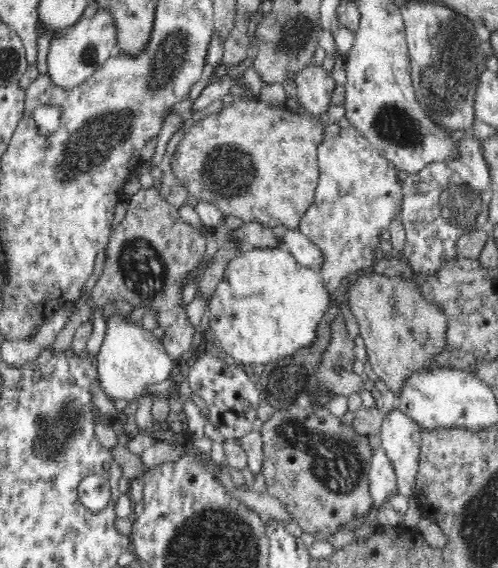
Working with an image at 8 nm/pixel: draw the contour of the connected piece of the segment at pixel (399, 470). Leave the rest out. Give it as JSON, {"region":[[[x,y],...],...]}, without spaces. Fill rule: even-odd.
{"region":[[[396,407],[384,413],[378,434],[385,455],[392,461],[396,470],[396,489],[400,494],[410,495],[414,492],[412,489],[414,490],[414,477],[418,473],[421,430]]]}

